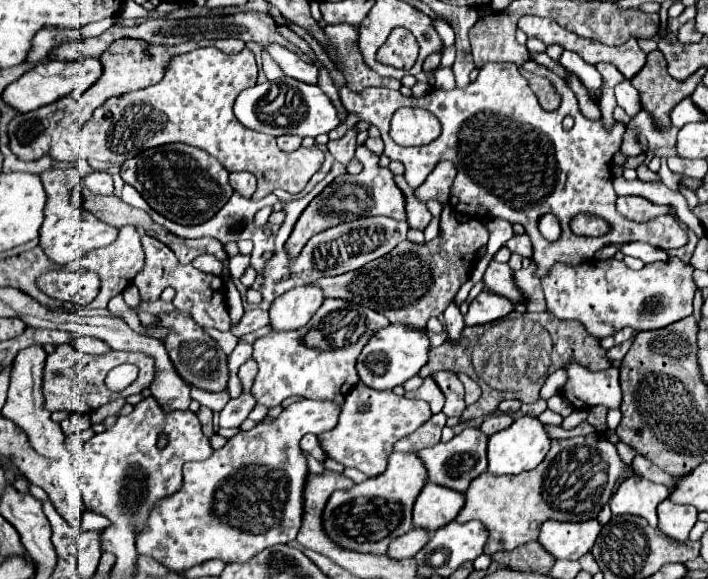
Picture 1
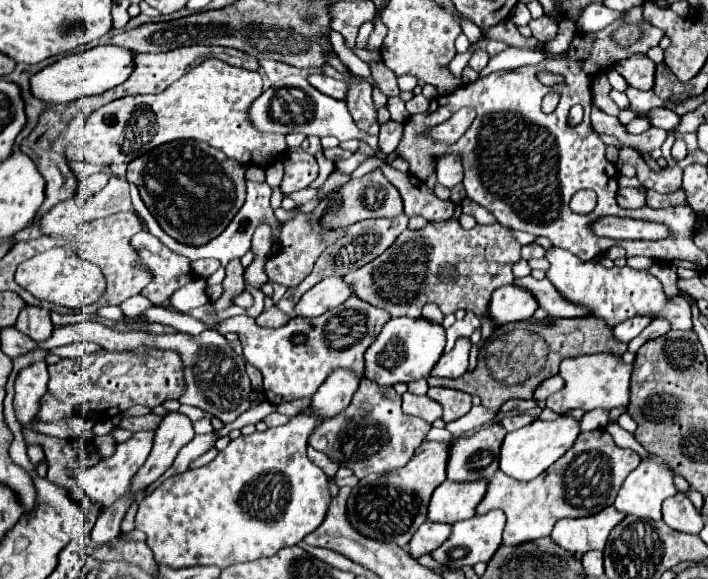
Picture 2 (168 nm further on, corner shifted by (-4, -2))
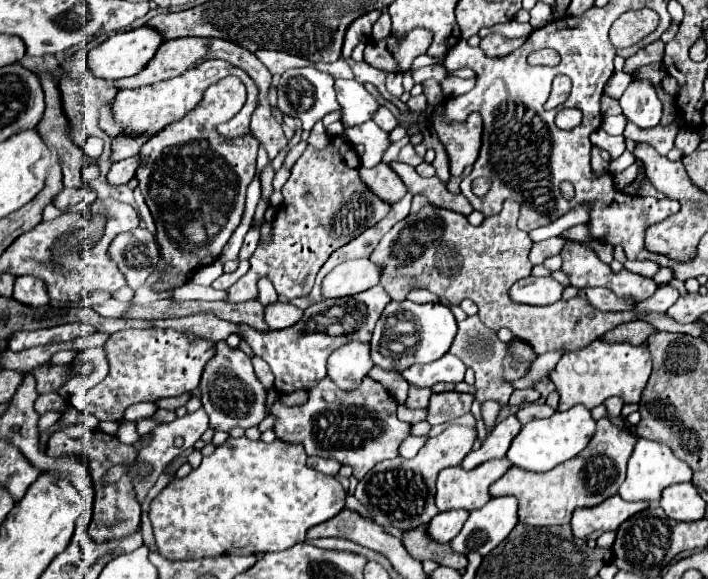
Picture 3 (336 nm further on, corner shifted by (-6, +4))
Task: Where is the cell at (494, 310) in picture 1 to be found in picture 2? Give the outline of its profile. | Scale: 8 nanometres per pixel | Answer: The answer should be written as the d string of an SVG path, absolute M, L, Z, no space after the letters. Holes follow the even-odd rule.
M505 285L493 293L489 315L495 323L511 323L533 317L537 309L539 303L531 291L519 285Z

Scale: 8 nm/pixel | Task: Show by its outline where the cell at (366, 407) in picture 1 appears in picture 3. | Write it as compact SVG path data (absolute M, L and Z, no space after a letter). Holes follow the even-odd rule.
M325 377L309 391L307 403L285 407L275 401L271 411L277 417L275 435L279 439L303 443L307 455L319 455L335 459L341 465L351 465L357 479L363 479L379 461L399 457L401 443L411 437L411 425L397 419L397 399L371 377L365 377L353 391L341 391Z

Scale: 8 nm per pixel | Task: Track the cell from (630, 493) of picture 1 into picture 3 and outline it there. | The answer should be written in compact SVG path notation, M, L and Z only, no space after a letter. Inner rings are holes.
M639 439L635 445L635 451L627 465L627 479L623 481L619 495L625 501L647 501L647 503L659 503L661 491L673 483L685 483L691 481L691 469L685 465L685 461L677 459L673 451L657 441Z

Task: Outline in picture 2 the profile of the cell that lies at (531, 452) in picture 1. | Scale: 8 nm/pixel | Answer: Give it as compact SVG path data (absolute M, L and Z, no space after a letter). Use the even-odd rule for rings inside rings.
M561 415L555 421L533 421L531 425L525 425L513 433L507 433L503 445L501 445L501 471L517 481L531 481L543 471L547 471L569 447L573 447L577 435L581 433L579 421L571 415Z

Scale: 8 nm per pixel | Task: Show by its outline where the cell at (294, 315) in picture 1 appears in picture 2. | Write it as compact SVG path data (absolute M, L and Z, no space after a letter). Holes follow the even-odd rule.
M327 277L309 289L297 303L295 313L299 317L319 317L325 311L339 307L353 295L353 287L343 281L343 277Z

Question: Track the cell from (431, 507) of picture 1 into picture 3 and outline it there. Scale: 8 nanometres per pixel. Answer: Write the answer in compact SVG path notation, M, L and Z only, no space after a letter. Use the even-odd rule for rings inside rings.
M491 459L471 471L461 467L443 469L437 477L437 495L435 505L439 511L465 509L473 511L483 507L489 497L489 485L503 477L511 467L507 459Z

